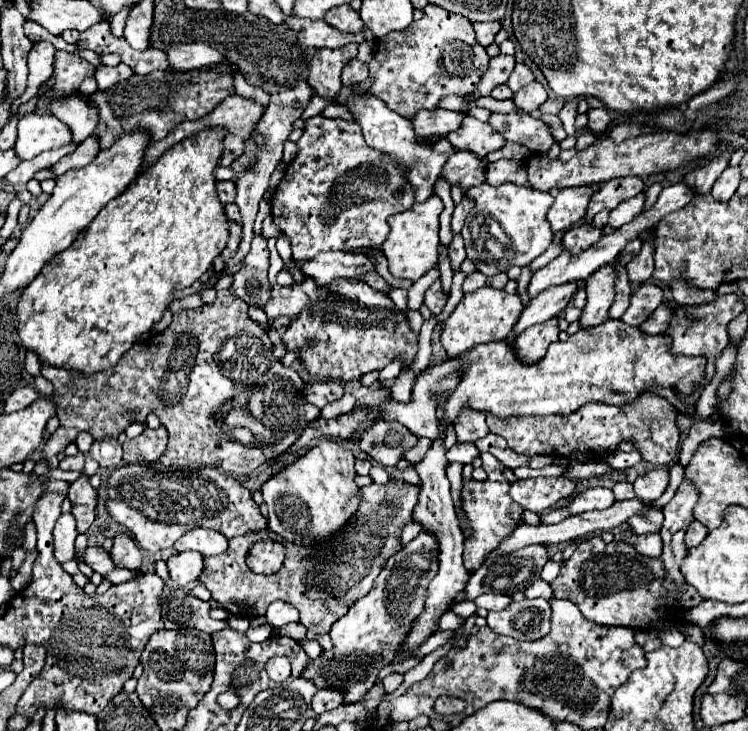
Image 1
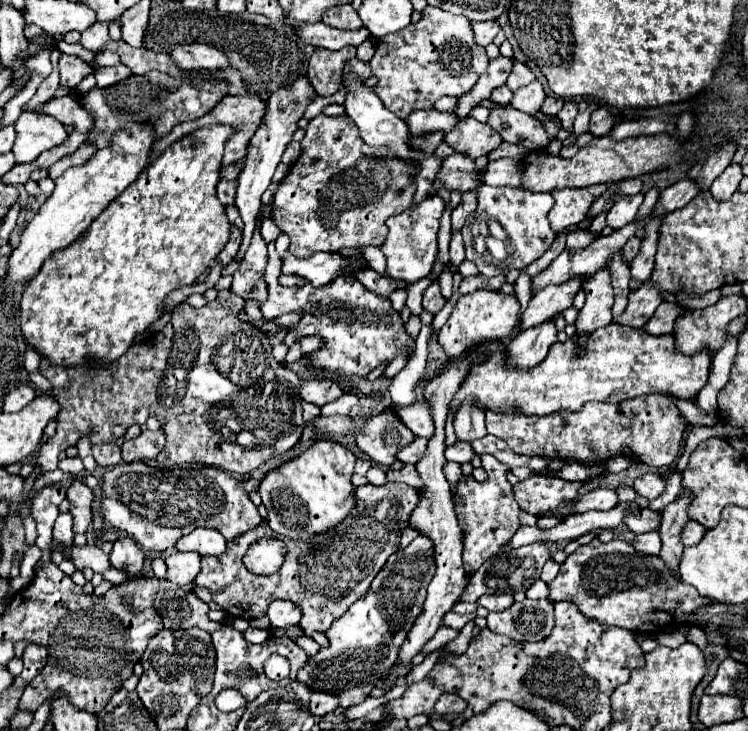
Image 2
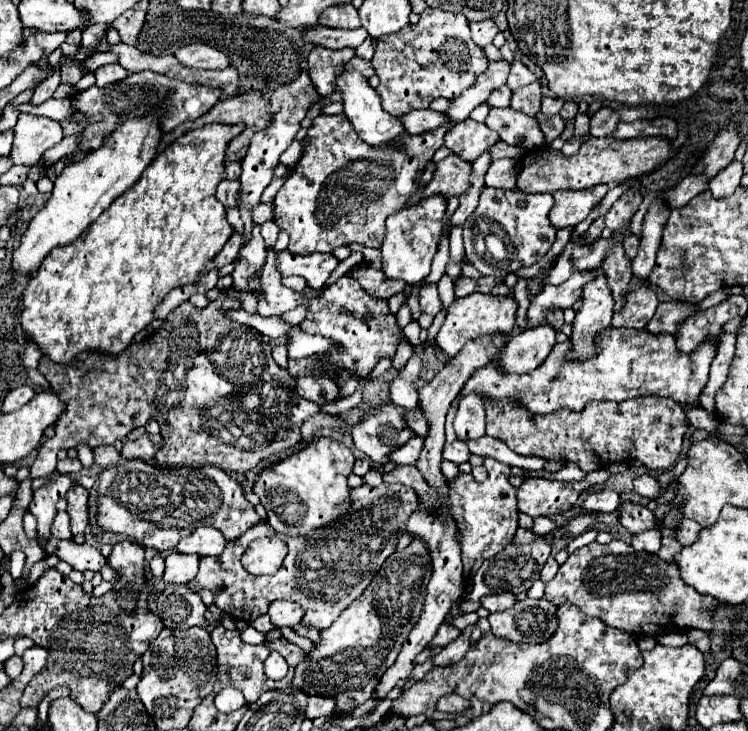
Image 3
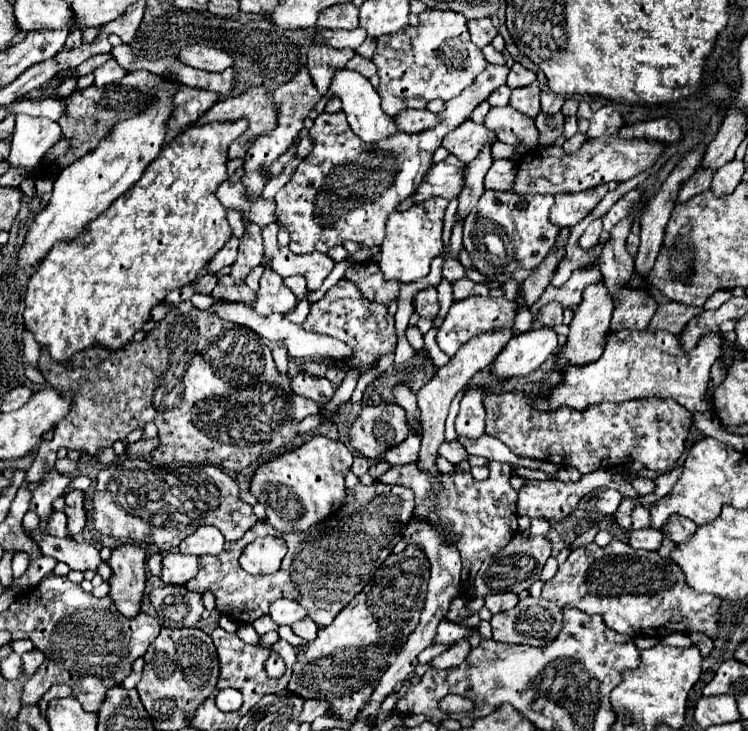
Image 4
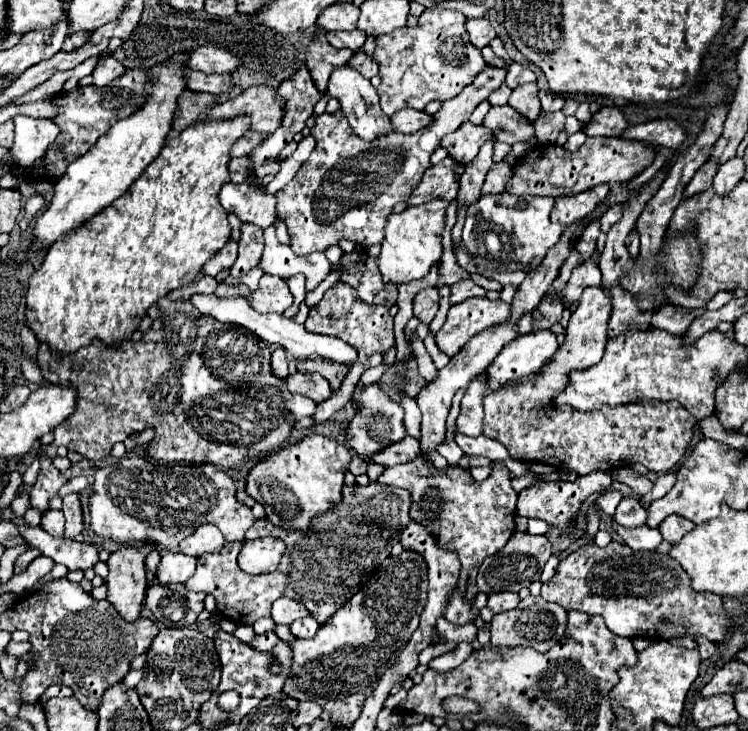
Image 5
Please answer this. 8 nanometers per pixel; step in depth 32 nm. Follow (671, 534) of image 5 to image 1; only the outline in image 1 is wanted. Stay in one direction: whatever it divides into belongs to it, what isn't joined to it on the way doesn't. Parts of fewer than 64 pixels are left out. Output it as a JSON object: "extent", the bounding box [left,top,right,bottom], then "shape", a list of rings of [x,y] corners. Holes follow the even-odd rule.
{"extent":[684,520,708,548],"shape":[[[694,520],[694,522],[688,526],[688,536],[684,536],[684,542],[688,544],[688,548],[698,546],[700,540],[704,540],[706,534],[708,534],[708,528],[706,528],[704,524],[700,524],[698,520]]]}

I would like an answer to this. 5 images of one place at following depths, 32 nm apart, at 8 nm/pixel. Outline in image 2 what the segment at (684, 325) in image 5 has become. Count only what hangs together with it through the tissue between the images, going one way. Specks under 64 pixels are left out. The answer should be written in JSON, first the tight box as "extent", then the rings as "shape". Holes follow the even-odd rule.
{"extent":[644,302,686,334],"shape":[[[662,302],[656,308],[652,320],[644,326],[644,330],[648,334],[672,334],[676,318],[684,316],[684,312],[686,312],[686,308],[676,304],[676,302]]]}

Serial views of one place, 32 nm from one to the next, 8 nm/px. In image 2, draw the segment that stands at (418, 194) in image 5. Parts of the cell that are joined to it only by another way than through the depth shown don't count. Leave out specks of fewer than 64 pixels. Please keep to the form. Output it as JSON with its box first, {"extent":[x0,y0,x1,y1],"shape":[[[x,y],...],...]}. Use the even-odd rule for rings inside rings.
{"extent":[432,154,478,194],"shape":[[[452,154],[444,158],[444,164],[440,166],[440,176],[436,176],[436,184],[432,184],[432,192],[436,194],[442,188],[448,192],[468,192],[476,186],[478,172],[474,166],[474,160],[470,160],[464,154]]]}

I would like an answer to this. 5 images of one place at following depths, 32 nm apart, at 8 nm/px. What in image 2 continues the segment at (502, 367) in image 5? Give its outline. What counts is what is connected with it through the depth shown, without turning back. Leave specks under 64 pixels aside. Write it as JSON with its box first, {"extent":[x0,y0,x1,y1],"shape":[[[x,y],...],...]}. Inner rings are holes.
{"extent":[506,322,558,370],"shape":[[[544,322],[518,332],[506,348],[510,366],[516,370],[530,370],[532,366],[538,366],[546,358],[550,344],[556,342],[556,334],[558,330],[554,322]]]}

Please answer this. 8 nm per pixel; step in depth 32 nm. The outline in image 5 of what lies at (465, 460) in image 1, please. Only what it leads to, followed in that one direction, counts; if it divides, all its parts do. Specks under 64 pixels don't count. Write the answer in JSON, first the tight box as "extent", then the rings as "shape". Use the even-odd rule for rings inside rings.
{"extent":[436,438,462,464],"shape":[[[446,438],[444,440],[444,444],[440,444],[440,448],[436,448],[436,452],[438,454],[442,454],[446,460],[448,460],[448,464],[458,464],[458,460],[462,458],[462,450],[460,450],[460,446],[452,440],[452,438]]]}

